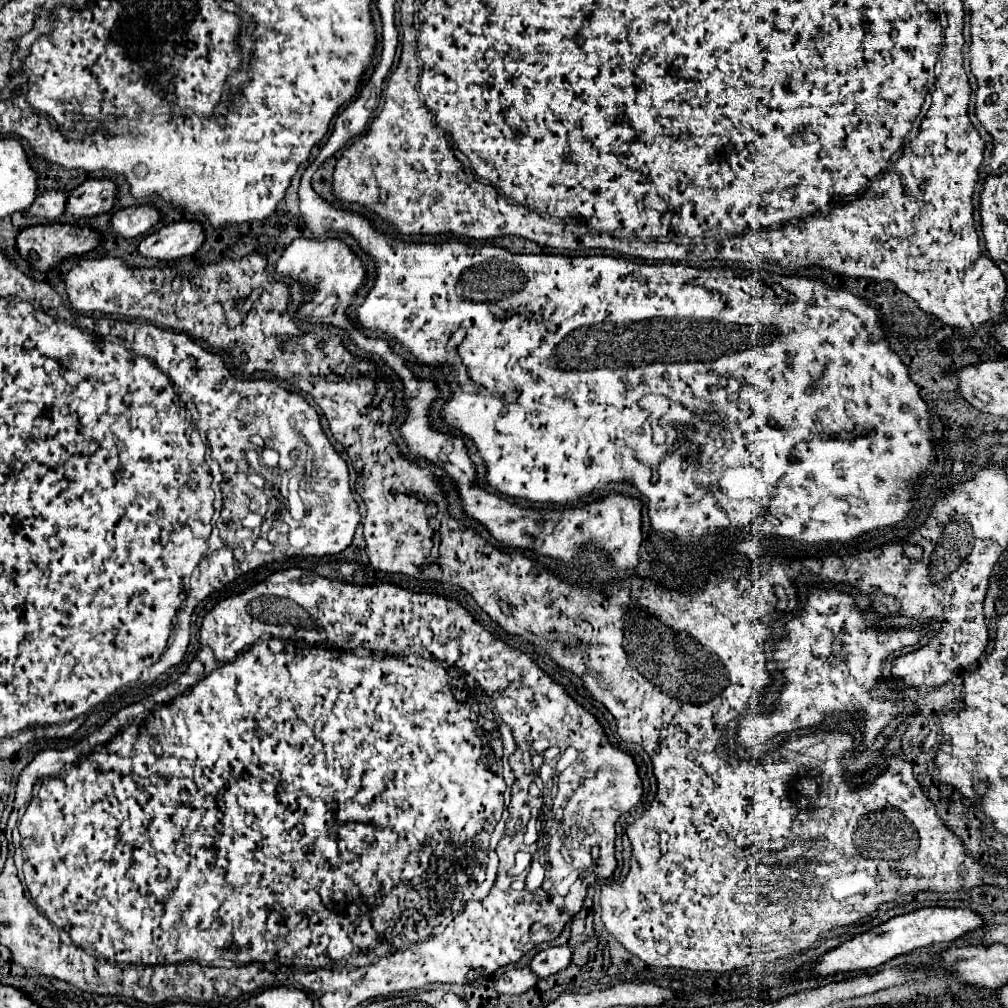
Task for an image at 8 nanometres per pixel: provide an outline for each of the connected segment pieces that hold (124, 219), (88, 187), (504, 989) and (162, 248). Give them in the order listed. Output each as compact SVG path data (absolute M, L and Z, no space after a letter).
M131 206L117 210L109 224L113 226L113 232L121 238L135 238L139 234L145 234L155 222L159 220L159 212L153 206Z
M87 180L71 190L65 202L65 214L75 218L91 218L109 212L117 190L109 180Z
M509 968L497 978L495 990L501 996L517 996L527 992L535 984L537 984L537 976L529 968Z
M175 222L153 234L147 234L139 242L137 250L143 258L157 258L167 262L195 254L203 240L205 234L199 222Z

